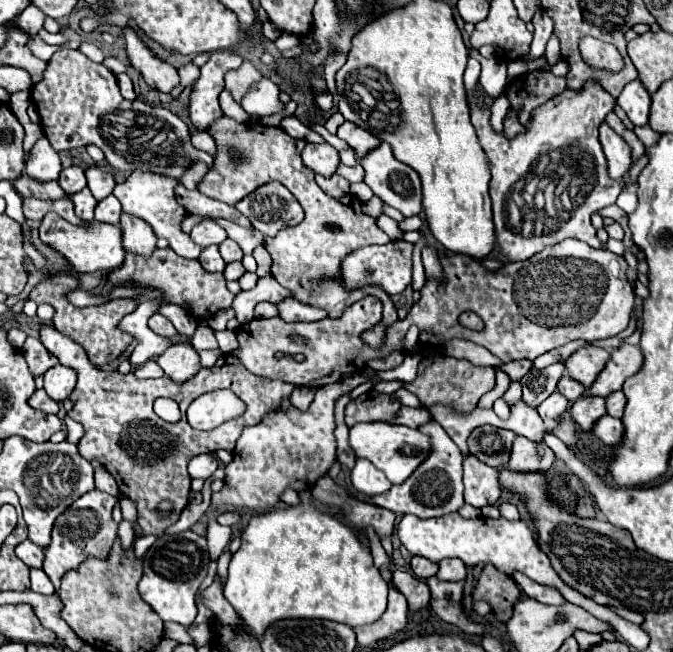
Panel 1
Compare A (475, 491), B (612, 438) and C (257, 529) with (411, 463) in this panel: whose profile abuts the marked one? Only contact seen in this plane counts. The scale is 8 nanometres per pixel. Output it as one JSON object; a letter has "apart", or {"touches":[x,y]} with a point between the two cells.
{"A":"apart","B":"apart","C":"apart"}

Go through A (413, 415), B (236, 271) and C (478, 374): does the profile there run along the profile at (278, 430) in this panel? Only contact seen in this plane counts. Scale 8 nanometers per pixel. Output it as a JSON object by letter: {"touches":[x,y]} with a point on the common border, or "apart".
{"A":"apart","B":"apart","C":{"touches":[416,371]}}

